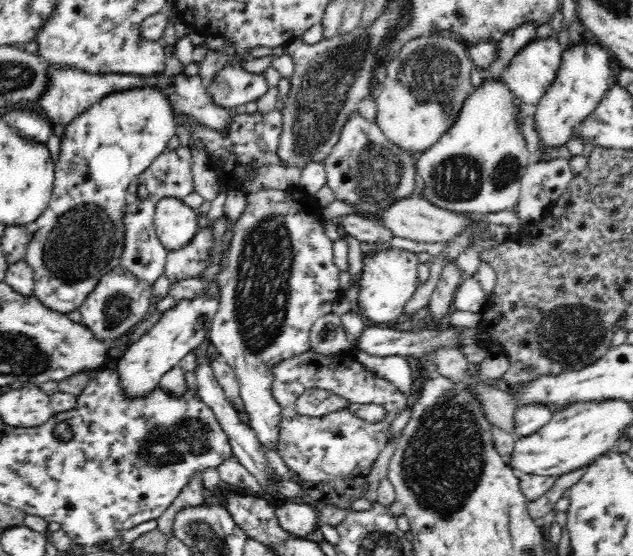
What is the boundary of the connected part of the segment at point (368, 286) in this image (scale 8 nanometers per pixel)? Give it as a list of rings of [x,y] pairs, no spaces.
[[[390,248],[363,256],[363,267],[359,279],[356,309],[372,325],[380,325],[397,319],[403,306],[419,287],[417,274],[418,254],[405,249]]]

